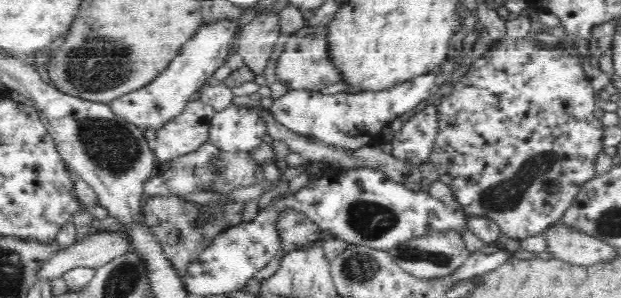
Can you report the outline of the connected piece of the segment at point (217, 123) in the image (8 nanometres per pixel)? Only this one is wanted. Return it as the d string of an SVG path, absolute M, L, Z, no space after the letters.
M232 104L212 117L208 141L225 151L250 151L262 144L265 134L253 107Z

